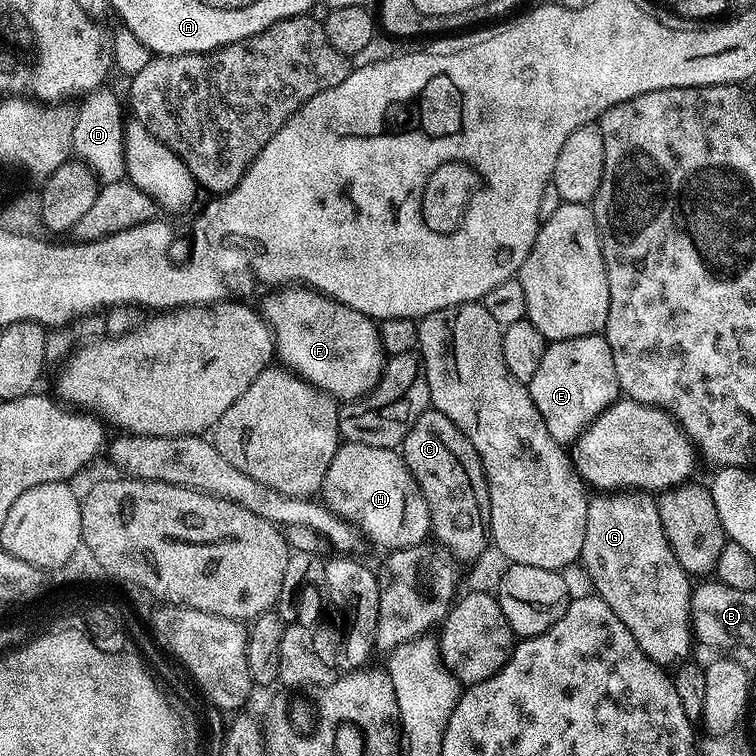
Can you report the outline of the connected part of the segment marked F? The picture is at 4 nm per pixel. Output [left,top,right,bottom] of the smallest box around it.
[262,286,386,402]

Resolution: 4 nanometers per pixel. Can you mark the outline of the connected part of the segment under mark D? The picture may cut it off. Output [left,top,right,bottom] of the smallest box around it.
[72,86,126,185]

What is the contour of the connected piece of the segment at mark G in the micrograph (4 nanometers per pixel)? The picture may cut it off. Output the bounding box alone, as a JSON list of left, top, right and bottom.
[580,490,694,666]

